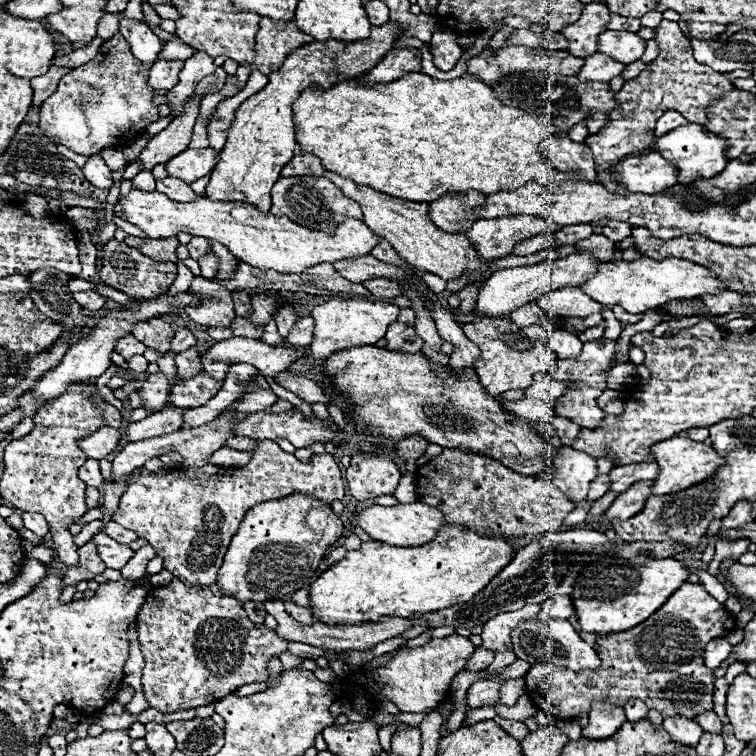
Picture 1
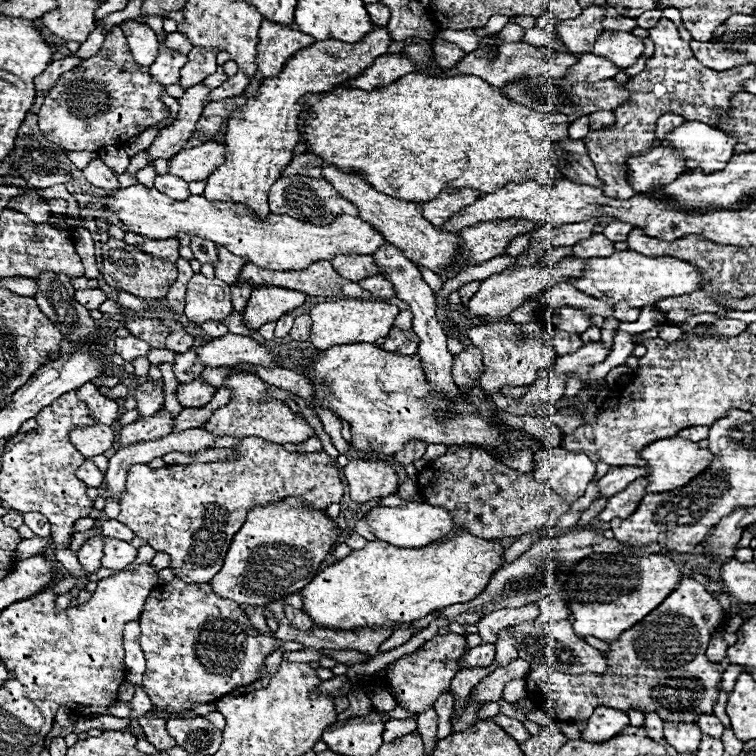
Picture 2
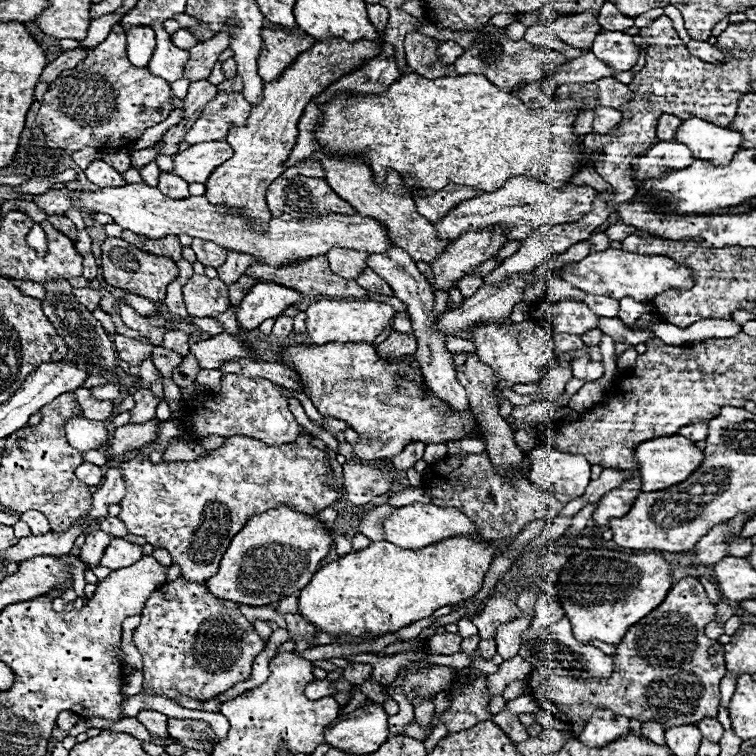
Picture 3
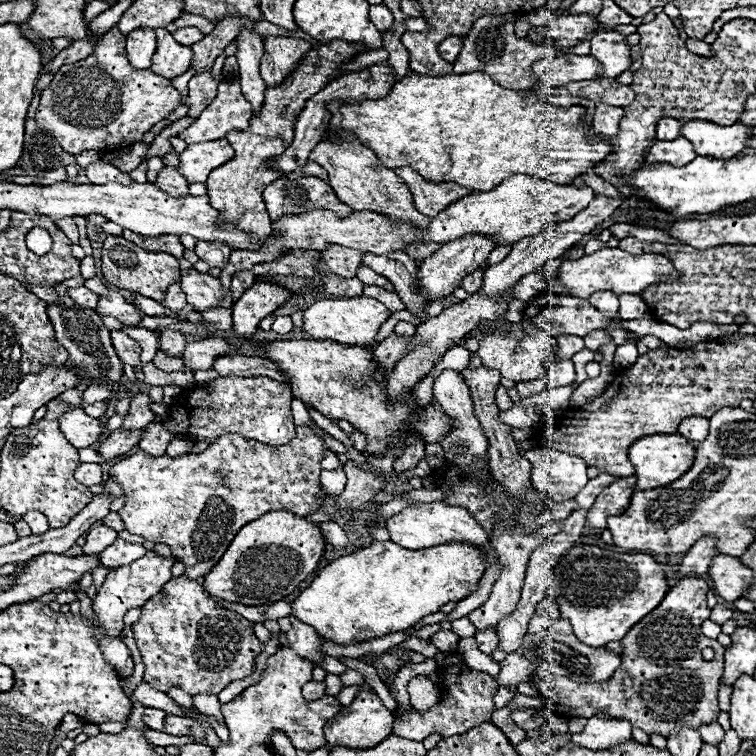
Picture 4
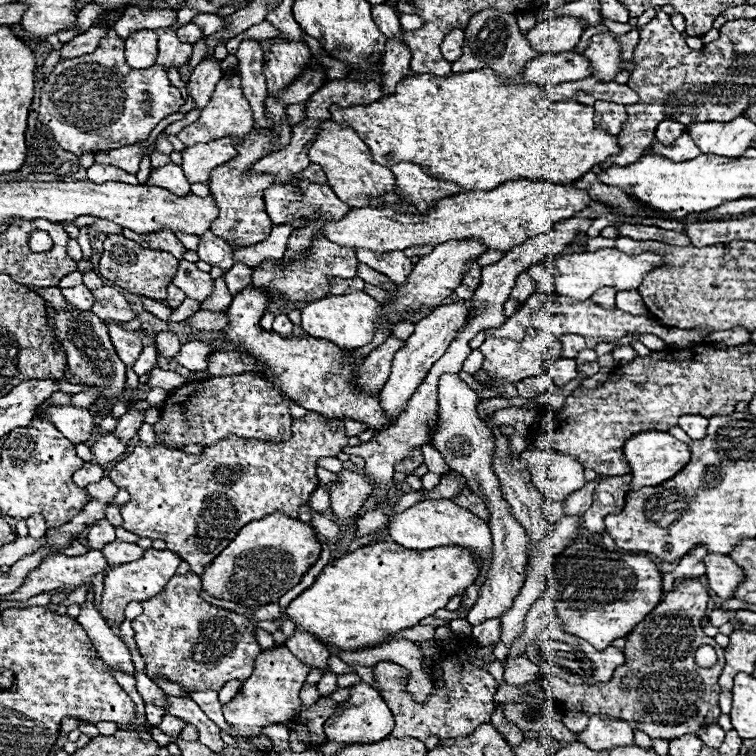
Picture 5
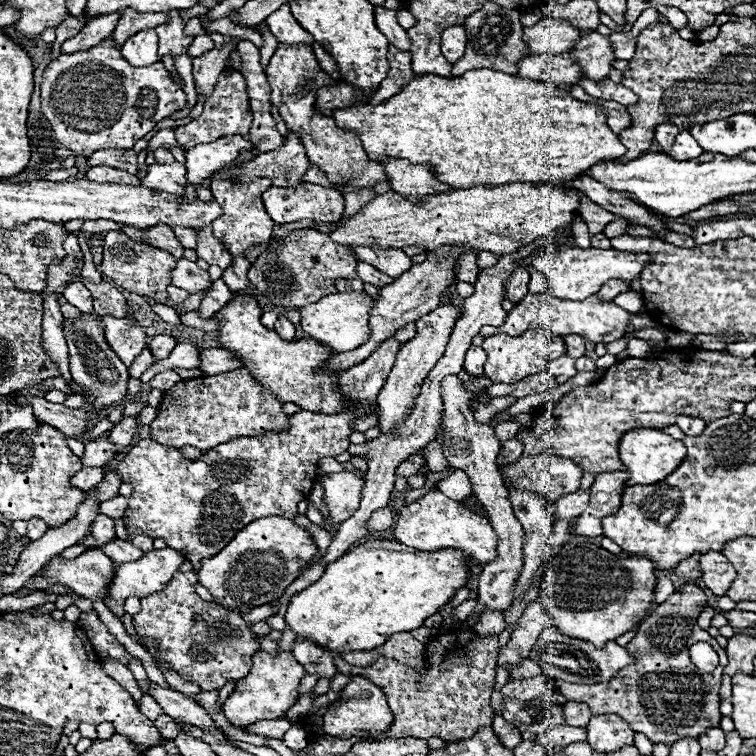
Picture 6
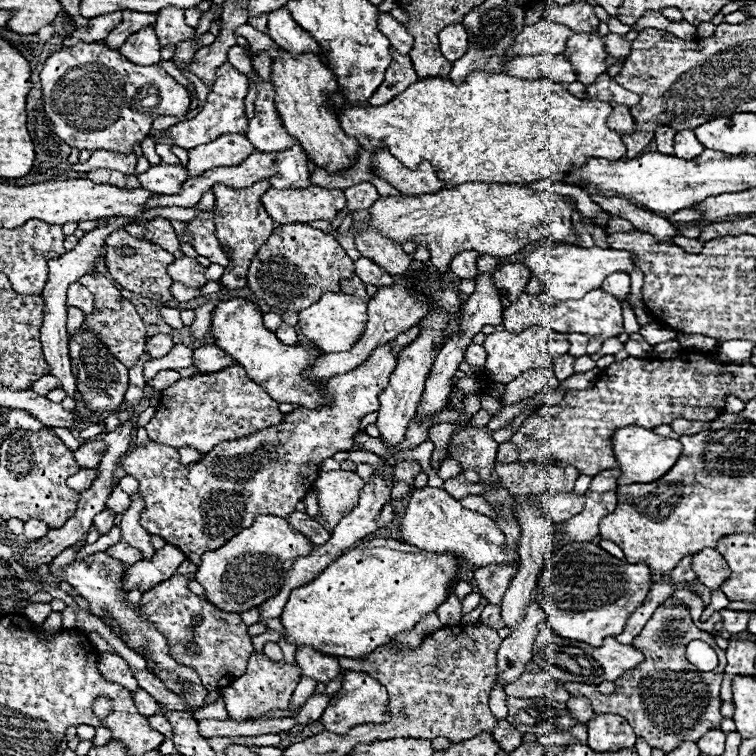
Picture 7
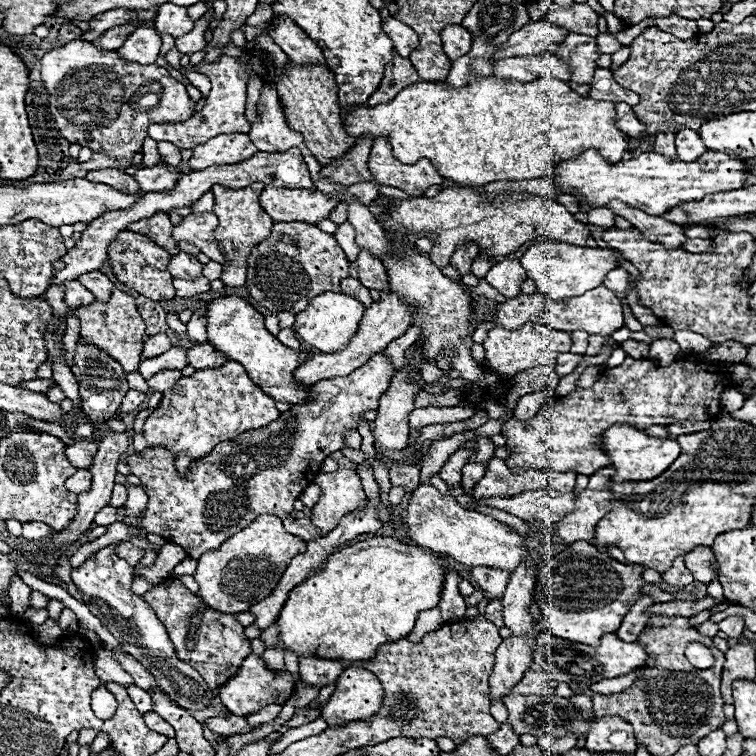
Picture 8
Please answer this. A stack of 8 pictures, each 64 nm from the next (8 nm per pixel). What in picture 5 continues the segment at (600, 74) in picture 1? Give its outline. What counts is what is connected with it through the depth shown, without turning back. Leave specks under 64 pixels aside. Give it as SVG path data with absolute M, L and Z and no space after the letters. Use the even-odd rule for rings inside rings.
M576 52L544 54L526 64L526 82L536 82L542 86L554 86L562 82L576 82L592 76L592 64L588 58Z

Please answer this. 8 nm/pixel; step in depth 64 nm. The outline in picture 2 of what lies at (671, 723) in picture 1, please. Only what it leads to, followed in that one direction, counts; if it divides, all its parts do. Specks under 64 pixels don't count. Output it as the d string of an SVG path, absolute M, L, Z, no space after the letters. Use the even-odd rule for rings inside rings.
M664 722L664 738L678 752L696 752L700 736L696 722Z

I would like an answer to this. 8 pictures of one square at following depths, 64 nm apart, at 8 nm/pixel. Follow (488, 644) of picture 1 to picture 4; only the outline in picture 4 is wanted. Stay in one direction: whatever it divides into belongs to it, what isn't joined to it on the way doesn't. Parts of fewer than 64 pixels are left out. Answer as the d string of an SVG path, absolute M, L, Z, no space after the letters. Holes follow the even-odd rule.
M554 520L550 522L548 526L544 526L536 536L524 536L520 532L520 528L504 528L504 526L496 526L494 528L494 534L492 534L492 546L498 554L498 560L502 564L502 574L500 578L496 580L494 588L492 588L492 594L490 598L480 606L476 608L474 612L468 614L468 618L472 620L472 624L478 628L478 630L486 630L486 628L492 628L496 626L500 620L504 620L506 616L510 616L518 604L518 598L520 598L520 590L524 586L524 574L526 574L526 564L528 564L528 558L530 554L540 546L540 542L546 542L552 534L558 534L562 530L562 520Z

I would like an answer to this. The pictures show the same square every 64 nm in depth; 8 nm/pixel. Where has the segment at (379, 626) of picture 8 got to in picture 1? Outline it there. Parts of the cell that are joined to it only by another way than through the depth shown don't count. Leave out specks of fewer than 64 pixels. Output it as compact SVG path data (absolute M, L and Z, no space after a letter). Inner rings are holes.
M446 524L440 528L436 538L430 544L422 546L390 546L378 540L364 542L360 550L350 550L344 560L320 574L320 578L310 586L310 610L316 620L324 624L334 622L372 622L384 616L410 618L412 614L426 614L468 602L478 594L490 580L508 566L512 560L512 544L506 536L496 534L476 534L466 526Z

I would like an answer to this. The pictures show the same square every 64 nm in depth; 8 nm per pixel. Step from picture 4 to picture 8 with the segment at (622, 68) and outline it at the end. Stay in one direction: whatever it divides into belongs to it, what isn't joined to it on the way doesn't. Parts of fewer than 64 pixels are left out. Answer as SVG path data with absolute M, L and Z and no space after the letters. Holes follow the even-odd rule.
M568 34L566 40L558 46L556 52L572 72L572 80L578 84L590 84L598 68L596 60L600 58L596 38L584 34Z

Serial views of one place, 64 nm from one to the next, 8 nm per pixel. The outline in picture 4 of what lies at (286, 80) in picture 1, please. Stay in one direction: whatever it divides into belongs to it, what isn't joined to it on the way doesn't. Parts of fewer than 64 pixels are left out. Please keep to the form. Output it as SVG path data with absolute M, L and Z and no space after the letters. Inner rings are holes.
M334 40L330 44L318 44L314 46L302 62L296 66L296 70L282 82L280 86L268 86L264 96L264 104L260 112L256 112L250 118L248 130L232 130L228 132L226 140L236 150L234 158L228 160L224 166L218 166L210 172L206 186L208 186L208 198L210 204L220 210L220 222L234 222L240 230L246 230L252 234L252 238L268 238L272 232L272 220L268 216L262 190L274 182L274 178L280 178L282 172L274 170L266 162L270 158L280 156L294 140L294 122L298 114L302 112L304 104L318 94L328 82L340 76L340 66L346 62L352 62L358 54L366 52L368 48L364 44L350 44L342 40ZM270 142L282 142L282 144L270 144Z

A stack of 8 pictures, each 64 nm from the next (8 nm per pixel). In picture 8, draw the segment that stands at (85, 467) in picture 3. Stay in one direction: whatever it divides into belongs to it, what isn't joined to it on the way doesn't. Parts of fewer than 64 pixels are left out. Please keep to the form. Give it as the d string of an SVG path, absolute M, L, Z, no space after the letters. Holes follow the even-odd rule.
M76 470L76 472L66 480L66 488L68 488L70 492L76 492L76 494L88 492L88 490L90 490L90 484L92 484L92 474L90 474L90 470Z

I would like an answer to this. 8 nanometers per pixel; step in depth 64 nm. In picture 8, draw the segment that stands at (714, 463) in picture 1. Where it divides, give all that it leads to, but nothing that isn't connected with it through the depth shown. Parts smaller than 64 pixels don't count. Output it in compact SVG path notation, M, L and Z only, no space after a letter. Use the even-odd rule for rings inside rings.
M612 426L610 430L606 430L602 448L610 456L612 468L616 470L614 482L644 482L658 478L680 454L680 446L676 440L648 436L646 430L638 430L634 426Z

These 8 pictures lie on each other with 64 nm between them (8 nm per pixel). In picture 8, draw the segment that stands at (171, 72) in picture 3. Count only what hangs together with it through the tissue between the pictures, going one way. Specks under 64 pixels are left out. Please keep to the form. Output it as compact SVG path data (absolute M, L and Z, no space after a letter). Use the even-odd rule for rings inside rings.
M160 6L158 16L154 22L154 30L162 34L170 34L174 38L188 34L194 28L194 24L188 20L186 10L182 6Z

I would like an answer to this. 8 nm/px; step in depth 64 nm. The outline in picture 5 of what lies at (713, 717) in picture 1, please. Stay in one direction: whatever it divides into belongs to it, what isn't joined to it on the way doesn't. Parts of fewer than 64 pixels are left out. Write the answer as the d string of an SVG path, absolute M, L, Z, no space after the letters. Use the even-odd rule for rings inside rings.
M714 724L714 726L706 726L704 730L698 732L700 740L704 742L704 746L710 746L710 748L718 748L718 746L722 744L724 734L726 734L726 732L724 732L718 724Z

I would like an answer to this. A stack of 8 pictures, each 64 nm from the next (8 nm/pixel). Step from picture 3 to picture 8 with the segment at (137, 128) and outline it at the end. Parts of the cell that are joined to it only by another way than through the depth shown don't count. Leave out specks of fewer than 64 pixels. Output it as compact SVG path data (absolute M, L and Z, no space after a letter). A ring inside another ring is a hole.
M74 40L50 50L42 58L42 82L60 134L70 144L116 158L132 158L142 148L150 124L164 120L182 122L196 108L186 86L174 80L162 66L122 62L116 52L100 50L86 40Z

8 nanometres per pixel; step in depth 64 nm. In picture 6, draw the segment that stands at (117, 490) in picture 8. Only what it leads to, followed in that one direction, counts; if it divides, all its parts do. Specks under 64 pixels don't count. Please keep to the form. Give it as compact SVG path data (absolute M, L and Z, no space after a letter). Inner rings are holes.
M116 496L116 498L112 498L112 500L102 502L102 504L100 504L100 512L106 514L108 518L112 518L112 520L118 520L118 518L122 518L126 506L128 506L128 498Z

